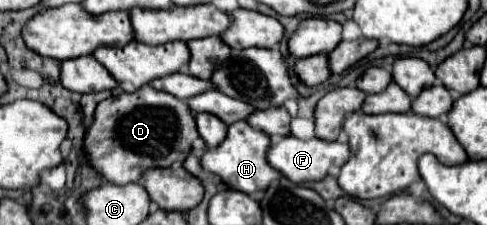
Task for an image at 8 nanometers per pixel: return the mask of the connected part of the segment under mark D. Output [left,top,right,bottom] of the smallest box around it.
[85,84,199,184]

